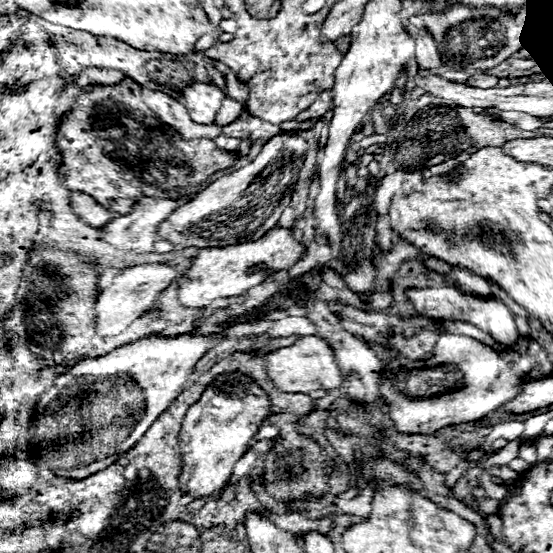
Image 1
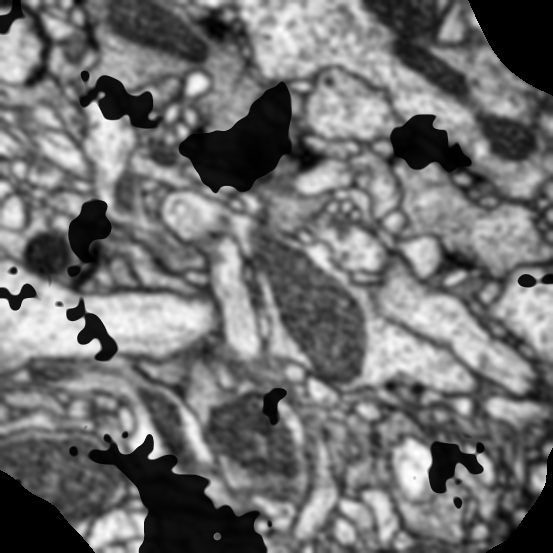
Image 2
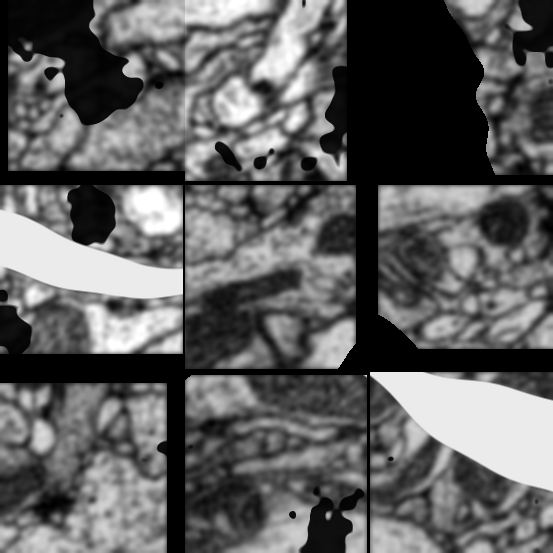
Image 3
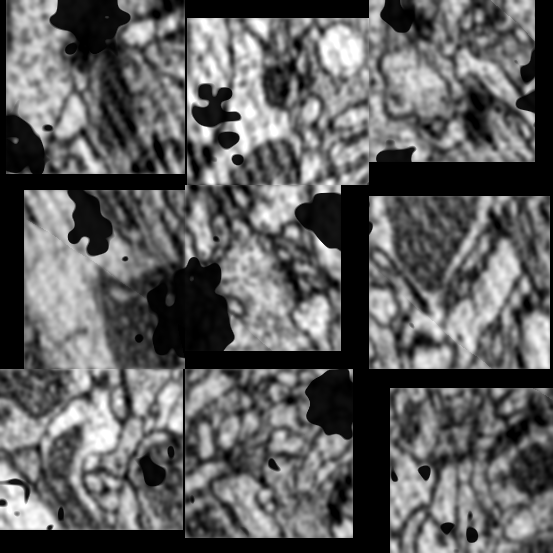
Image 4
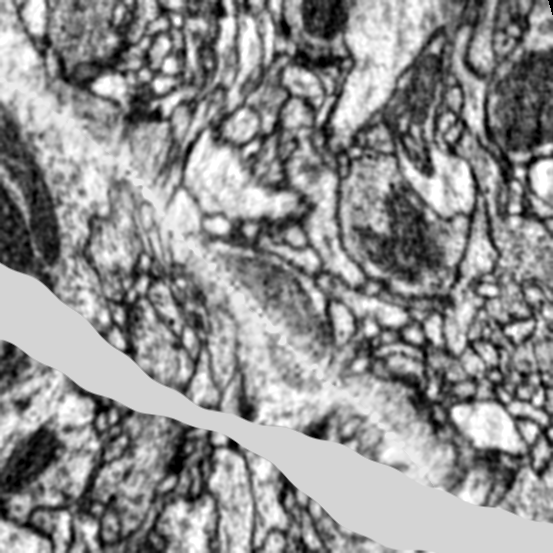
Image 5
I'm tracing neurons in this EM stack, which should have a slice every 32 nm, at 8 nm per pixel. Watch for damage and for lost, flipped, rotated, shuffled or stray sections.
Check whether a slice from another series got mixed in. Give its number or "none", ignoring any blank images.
1

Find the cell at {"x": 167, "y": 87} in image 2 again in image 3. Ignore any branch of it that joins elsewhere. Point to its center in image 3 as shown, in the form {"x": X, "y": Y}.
{"x": 7, "y": 422}

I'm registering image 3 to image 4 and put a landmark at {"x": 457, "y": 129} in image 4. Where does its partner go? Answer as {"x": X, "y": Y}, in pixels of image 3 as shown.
{"x": 110, "y": 406}

